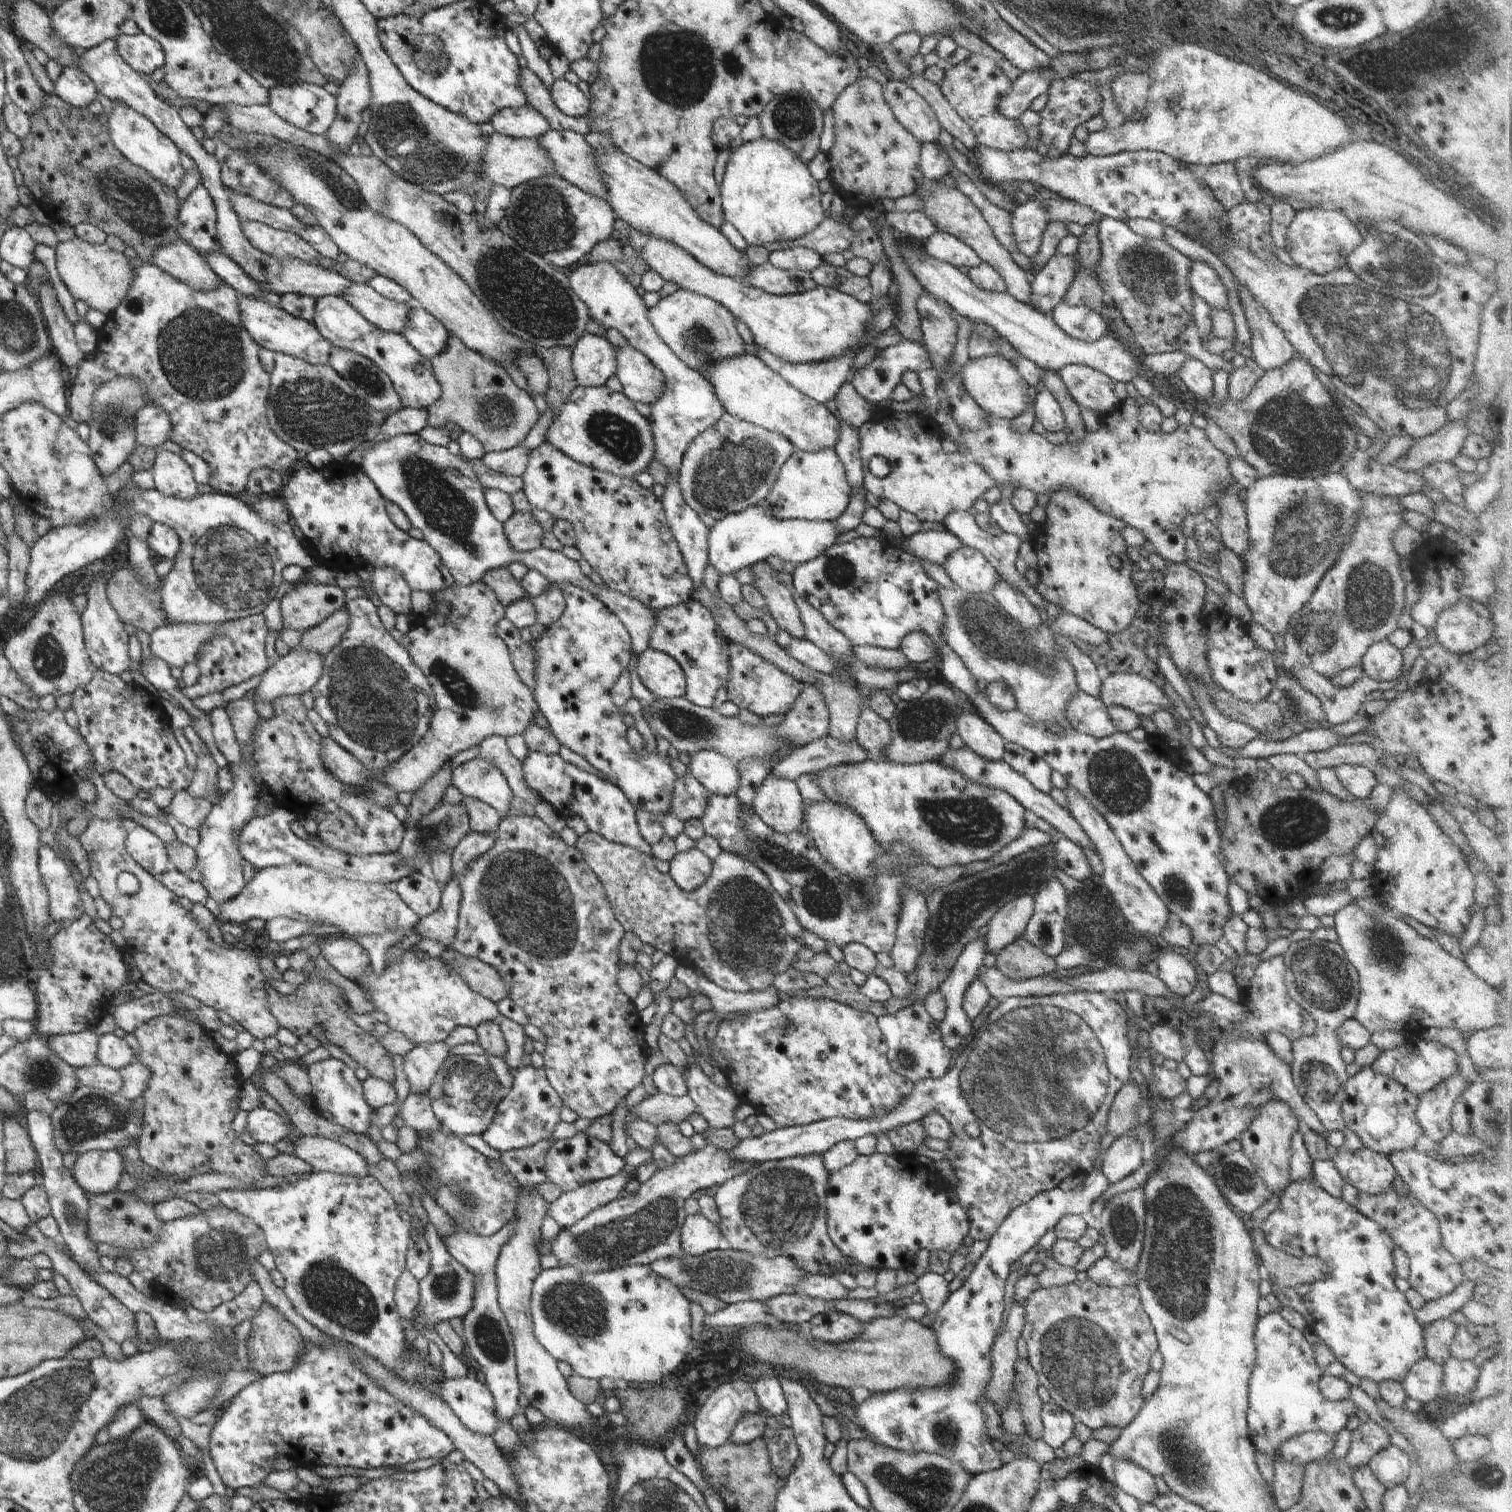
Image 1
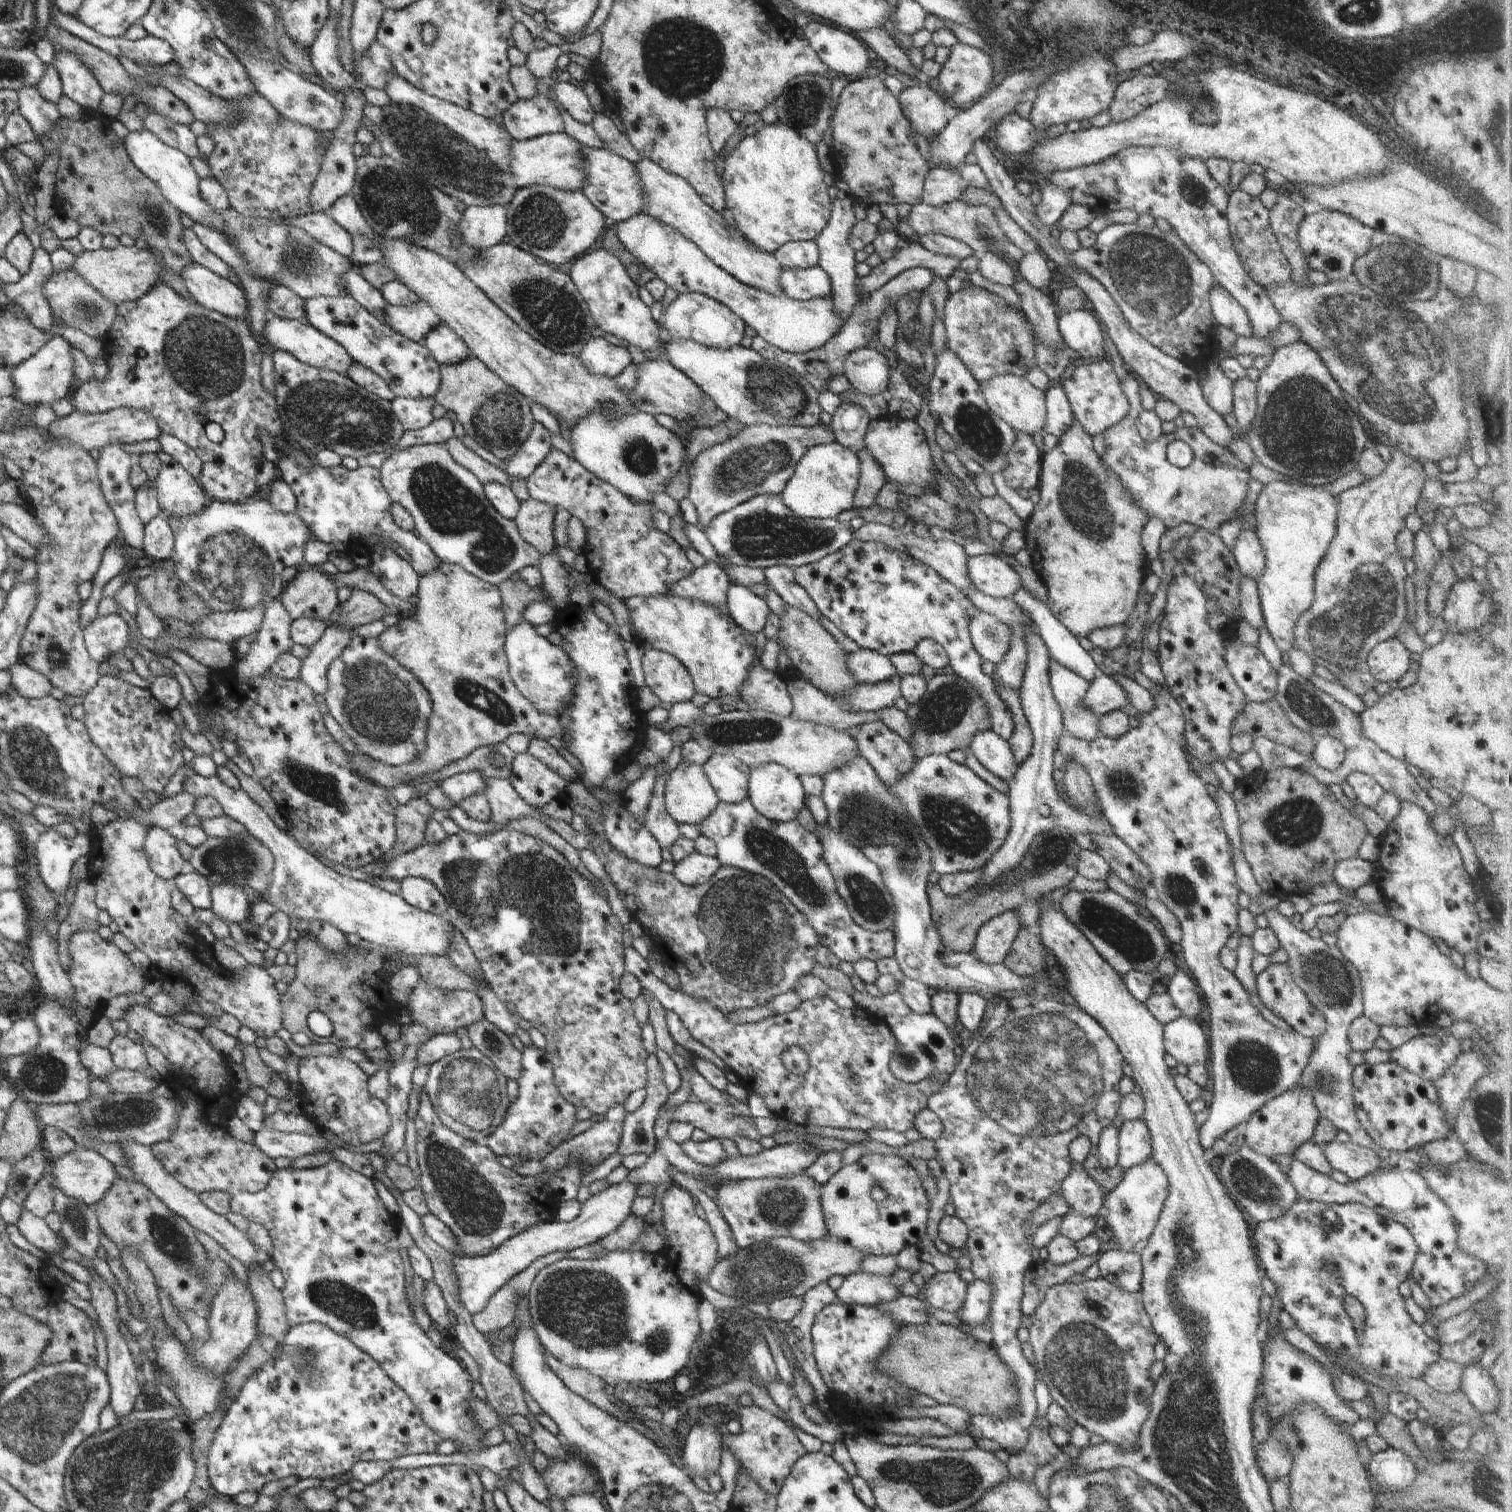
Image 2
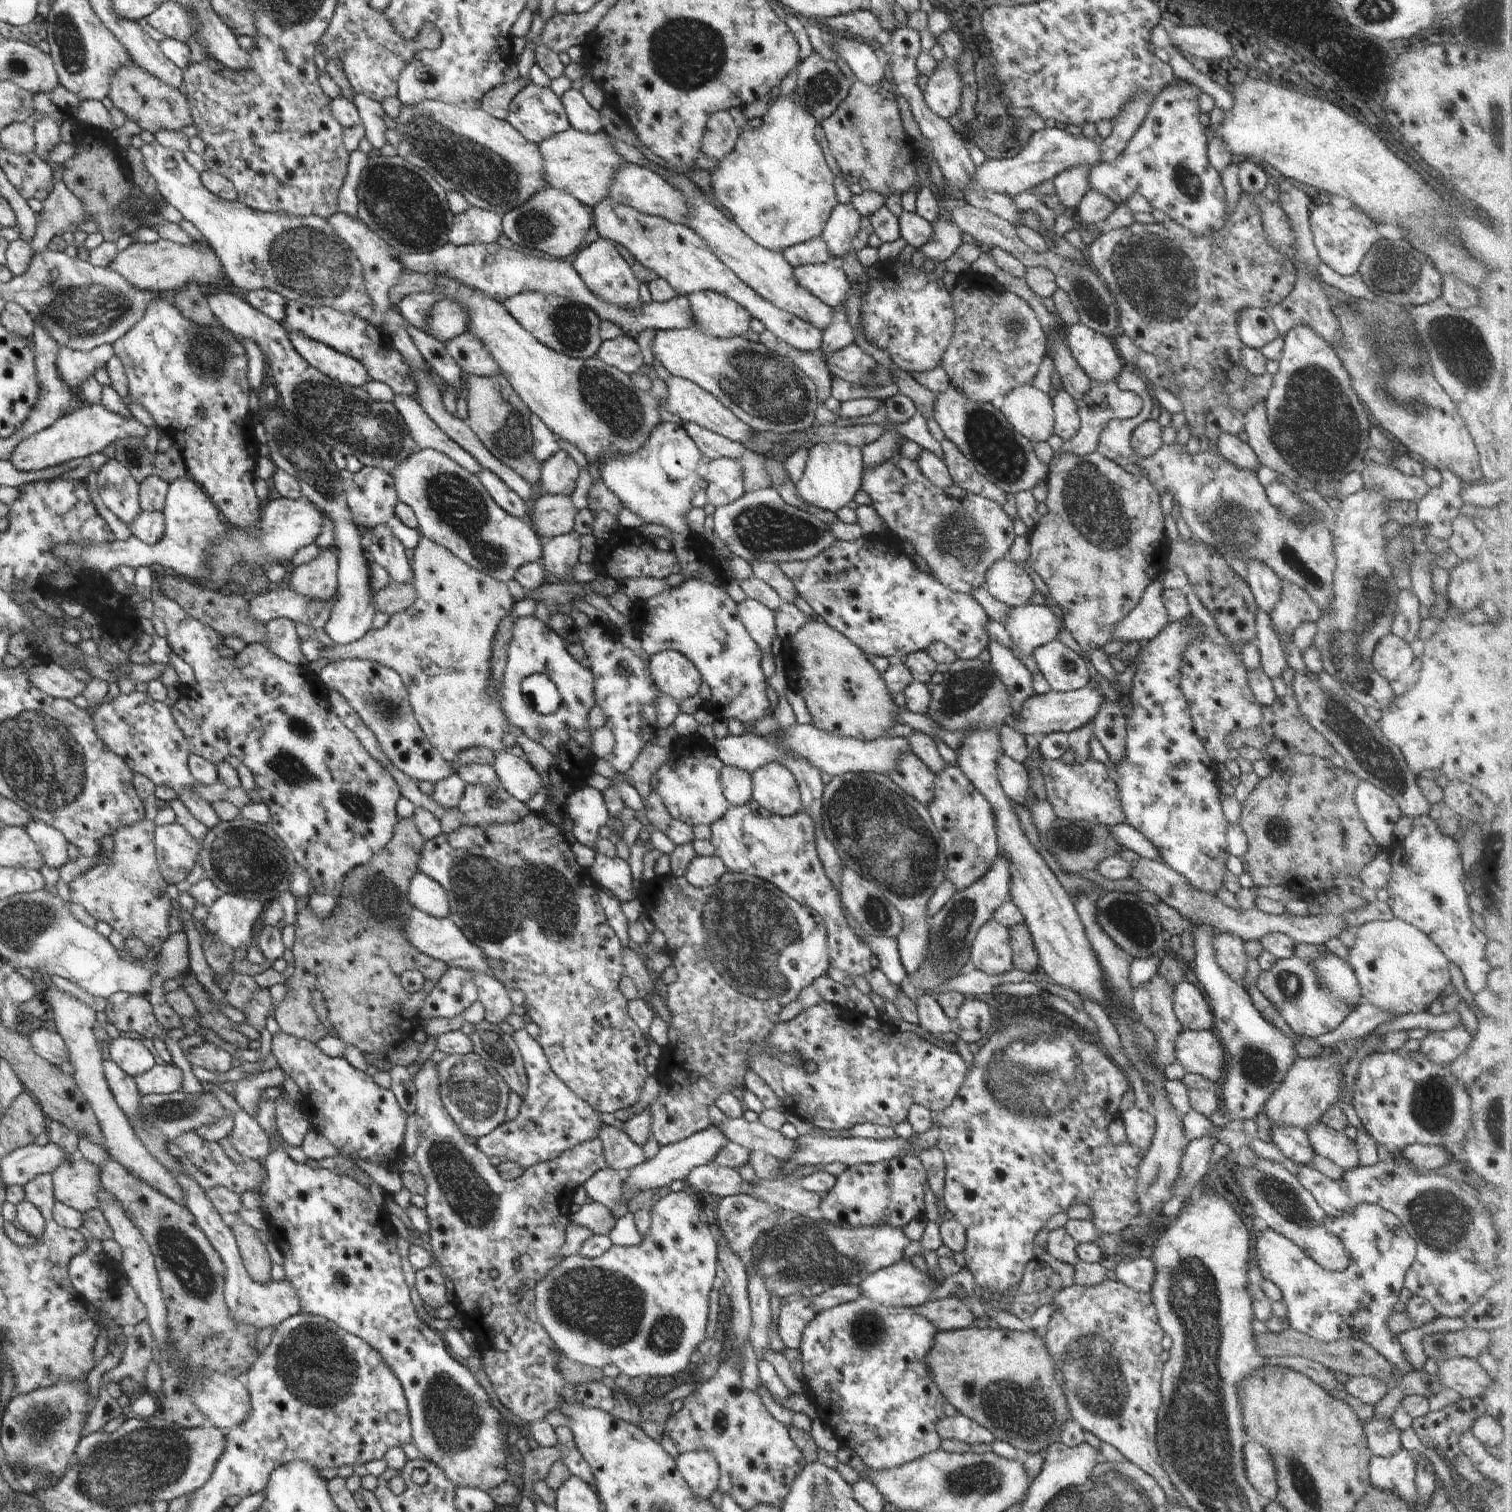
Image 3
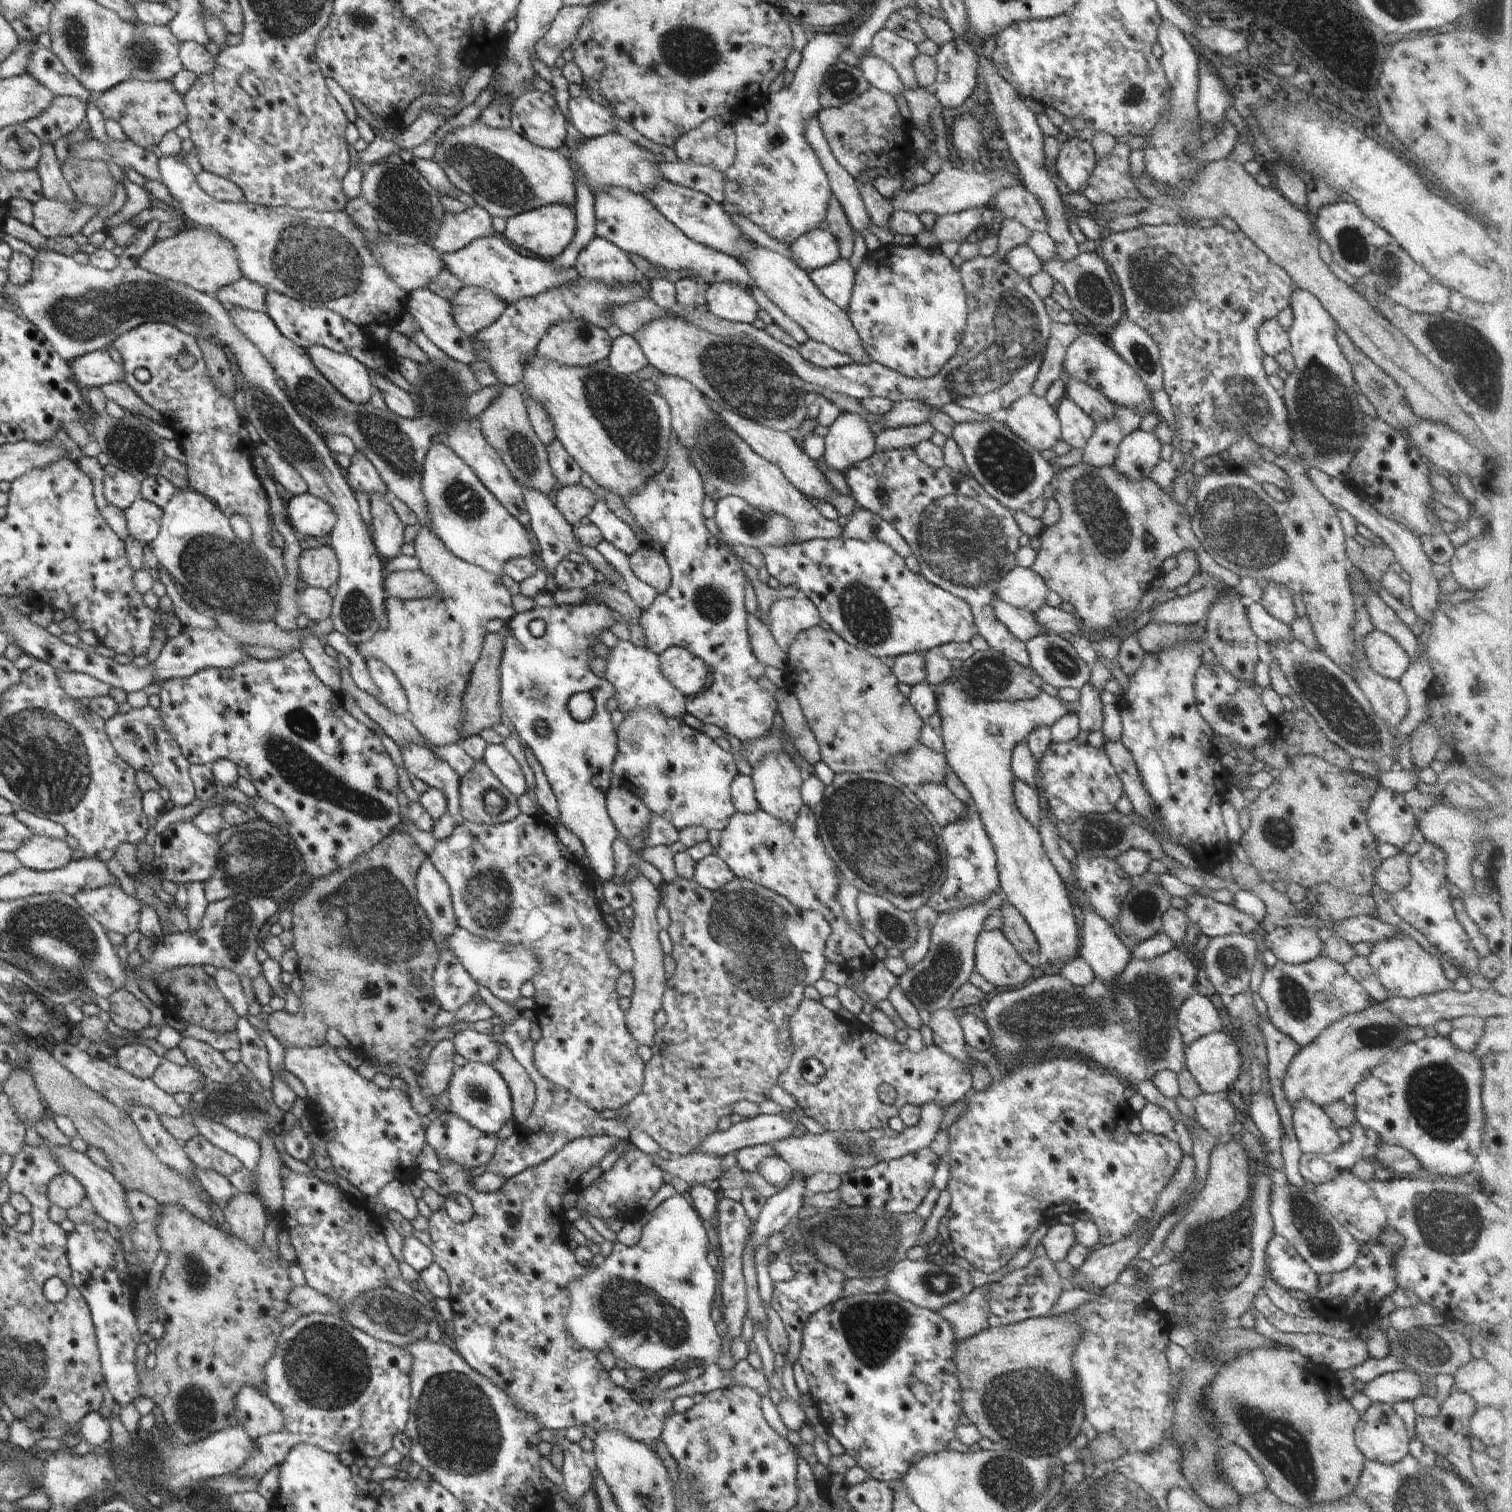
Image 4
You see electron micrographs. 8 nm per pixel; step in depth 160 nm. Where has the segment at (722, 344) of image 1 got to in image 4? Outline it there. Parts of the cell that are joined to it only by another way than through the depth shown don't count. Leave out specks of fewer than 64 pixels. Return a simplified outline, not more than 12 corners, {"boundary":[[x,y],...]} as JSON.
{"boundary":[[734,281],[706,291],[709,312],[752,324],[760,310],[751,292]]}

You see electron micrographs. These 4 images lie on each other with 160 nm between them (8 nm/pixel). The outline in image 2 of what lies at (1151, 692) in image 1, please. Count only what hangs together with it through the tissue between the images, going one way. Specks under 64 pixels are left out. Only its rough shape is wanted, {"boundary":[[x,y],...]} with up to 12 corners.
{"boundary":[[1100,674],[1089,683],[1083,706],[1093,715],[1128,704],[1119,684]]}

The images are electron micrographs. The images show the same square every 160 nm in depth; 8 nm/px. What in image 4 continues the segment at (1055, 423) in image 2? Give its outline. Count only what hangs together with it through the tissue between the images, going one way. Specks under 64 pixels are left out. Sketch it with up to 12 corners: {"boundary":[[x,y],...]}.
{"boundary":[[1066,396],[1055,407],[1061,438],[1082,450],[1095,422]]}

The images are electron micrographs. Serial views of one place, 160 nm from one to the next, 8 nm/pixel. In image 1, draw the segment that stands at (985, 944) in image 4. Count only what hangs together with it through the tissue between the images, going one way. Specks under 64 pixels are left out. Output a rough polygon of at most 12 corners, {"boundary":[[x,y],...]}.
{"boundary":[[1034,897],[1010,900],[986,927],[996,955],[1021,937]]}

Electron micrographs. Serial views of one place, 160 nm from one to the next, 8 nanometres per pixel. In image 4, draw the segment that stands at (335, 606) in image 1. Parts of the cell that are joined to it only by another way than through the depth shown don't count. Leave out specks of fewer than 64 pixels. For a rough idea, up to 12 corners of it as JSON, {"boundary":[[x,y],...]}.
{"boundary":[[328,543],[300,553],[306,586],[337,583],[339,560]]}

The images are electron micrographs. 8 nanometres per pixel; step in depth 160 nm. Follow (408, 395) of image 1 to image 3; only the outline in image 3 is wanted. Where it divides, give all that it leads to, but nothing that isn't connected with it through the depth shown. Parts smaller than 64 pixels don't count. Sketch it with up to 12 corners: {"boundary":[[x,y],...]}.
{"boundary":[[286,301],[279,322],[354,358],[395,395],[411,370],[371,320]]}

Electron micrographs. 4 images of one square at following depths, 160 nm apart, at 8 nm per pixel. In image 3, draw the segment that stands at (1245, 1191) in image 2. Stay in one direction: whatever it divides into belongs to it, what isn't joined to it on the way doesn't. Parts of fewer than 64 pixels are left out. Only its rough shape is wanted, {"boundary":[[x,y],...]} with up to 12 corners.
{"boundary":[[1280,1163],[1241,1170],[1253,1214],[1324,1270],[1349,1252],[1327,1214]]}

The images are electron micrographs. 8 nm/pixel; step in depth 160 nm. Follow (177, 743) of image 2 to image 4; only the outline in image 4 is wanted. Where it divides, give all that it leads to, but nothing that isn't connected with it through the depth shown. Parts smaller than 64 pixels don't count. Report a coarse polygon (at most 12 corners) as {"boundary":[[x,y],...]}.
{"boundary":[[149,704],[105,720],[118,756],[178,806],[195,799],[190,763]]}

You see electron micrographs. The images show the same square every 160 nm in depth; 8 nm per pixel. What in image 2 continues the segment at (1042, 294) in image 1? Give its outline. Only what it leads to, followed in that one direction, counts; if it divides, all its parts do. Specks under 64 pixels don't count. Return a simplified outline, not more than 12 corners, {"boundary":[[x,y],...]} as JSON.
{"boundary":[[1113,223],[1072,254],[1130,328],[1199,371],[1218,282],[1176,232]]}

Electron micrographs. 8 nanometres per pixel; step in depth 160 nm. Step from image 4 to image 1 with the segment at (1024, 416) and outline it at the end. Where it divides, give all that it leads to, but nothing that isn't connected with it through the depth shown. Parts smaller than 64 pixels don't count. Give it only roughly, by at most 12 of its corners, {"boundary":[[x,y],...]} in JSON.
{"boundary":[[1002,356],[959,373],[988,414],[1012,421],[1030,406],[1027,383]]}

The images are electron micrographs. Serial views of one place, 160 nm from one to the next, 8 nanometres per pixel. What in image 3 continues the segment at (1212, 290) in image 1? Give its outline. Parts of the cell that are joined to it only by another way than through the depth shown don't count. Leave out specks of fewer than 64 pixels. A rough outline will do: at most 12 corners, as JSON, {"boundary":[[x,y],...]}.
{"boundary":[[1267,309],[1241,310],[1237,328],[1253,349],[1279,337]]}

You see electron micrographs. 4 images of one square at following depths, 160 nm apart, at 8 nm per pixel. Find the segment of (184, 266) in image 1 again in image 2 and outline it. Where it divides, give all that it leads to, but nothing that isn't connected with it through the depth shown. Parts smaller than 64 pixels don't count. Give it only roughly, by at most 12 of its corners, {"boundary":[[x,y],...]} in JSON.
{"boundary":[[193,262],[183,281],[196,302],[249,321],[239,284]]}

